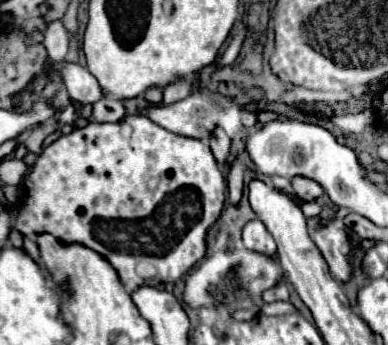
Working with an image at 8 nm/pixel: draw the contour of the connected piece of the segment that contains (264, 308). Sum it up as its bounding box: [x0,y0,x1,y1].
[261,301,295,315]

